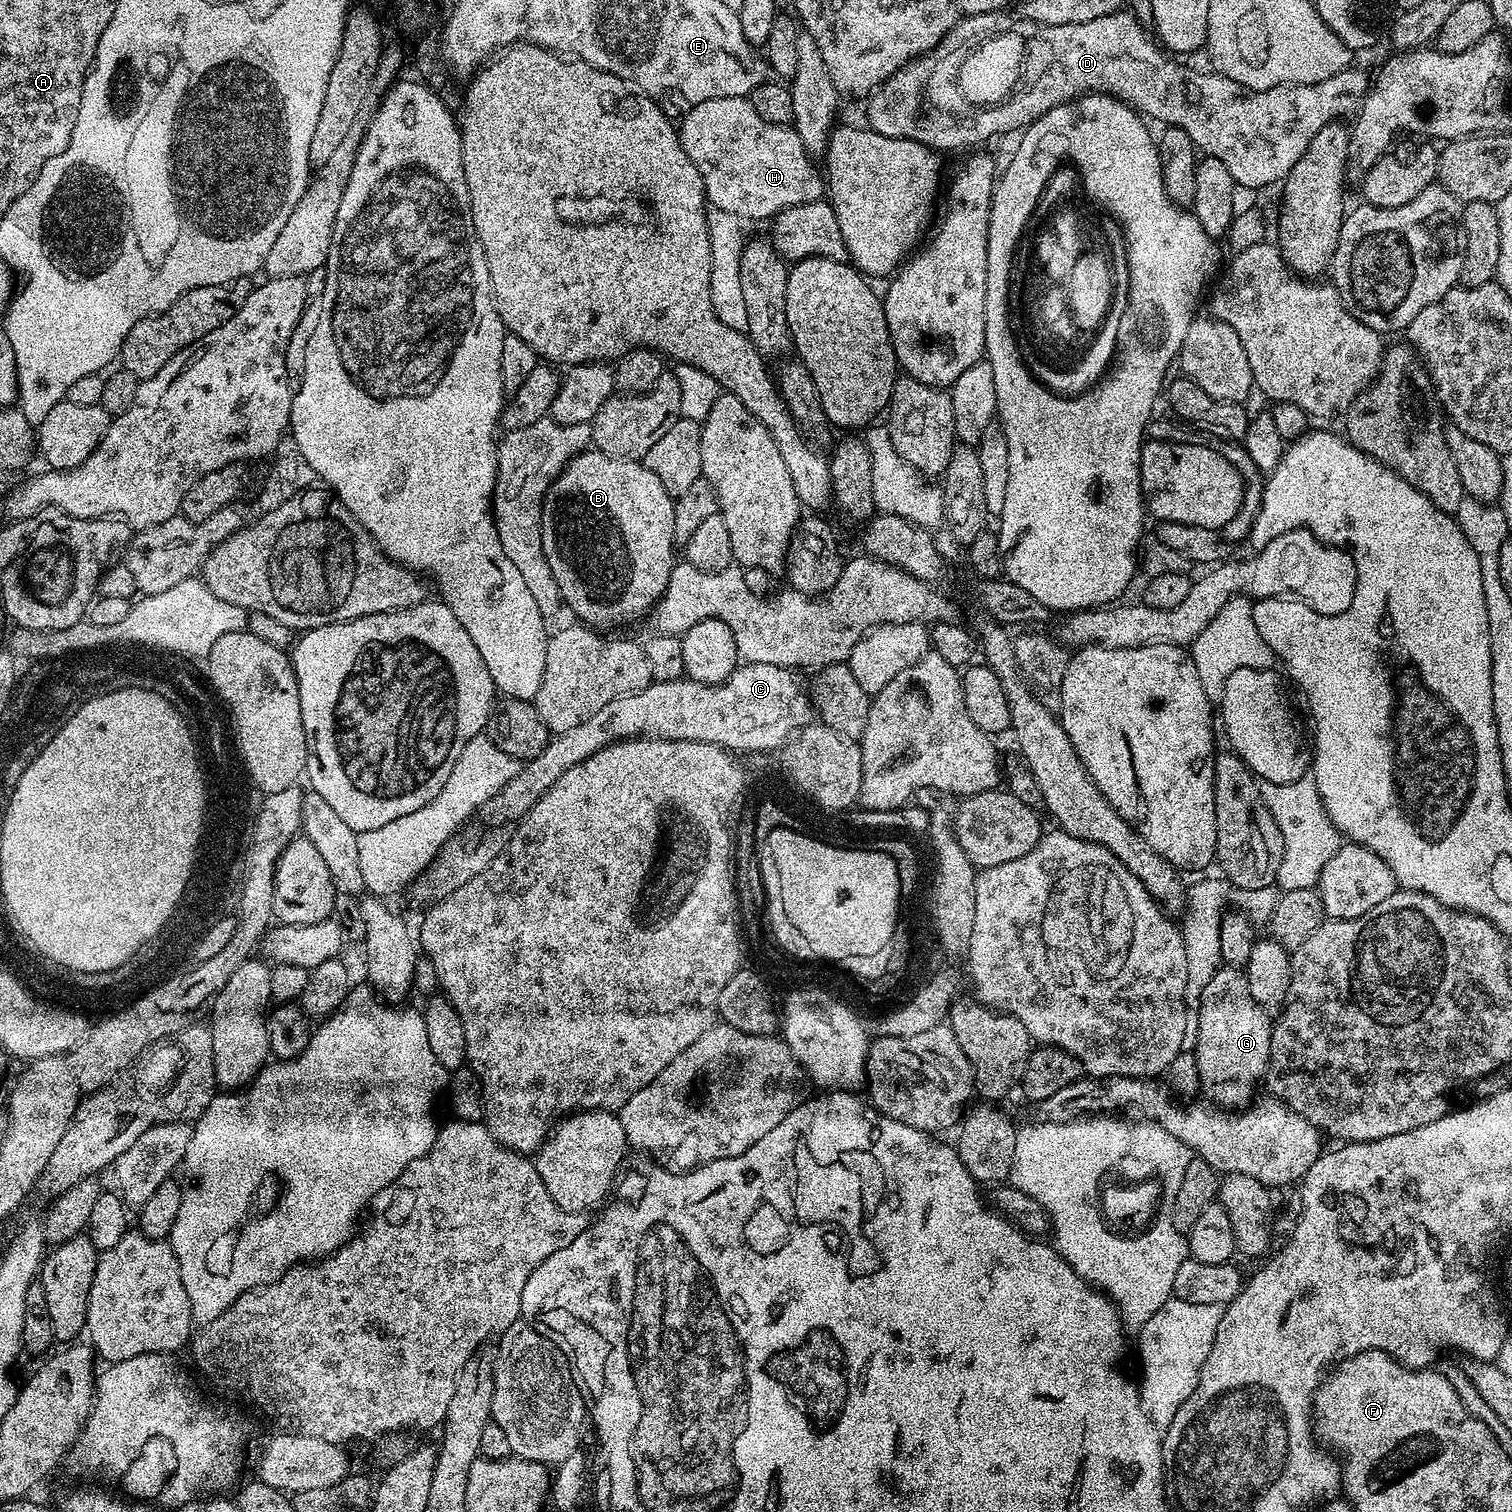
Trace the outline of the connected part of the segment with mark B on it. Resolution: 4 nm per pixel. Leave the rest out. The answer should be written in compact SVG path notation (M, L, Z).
M585 450L576 455L568 462L556 476L555 482L548 488L544 496L544 505L542 506L542 550L546 554L546 562L550 562L550 570L554 574L554 582L558 582L560 599L565 609L569 608L573 612L575 619L584 626L600 626L596 624L620 624L623 620L632 620L636 612L647 613L652 605L659 600L660 595L664 593L666 582L672 573L674 557L672 557L672 548L674 541L672 539L672 530L674 522L674 510L672 505L674 498L658 482L655 474L650 474L646 466L640 460L619 460L613 456L608 456L605 452L595 450Z

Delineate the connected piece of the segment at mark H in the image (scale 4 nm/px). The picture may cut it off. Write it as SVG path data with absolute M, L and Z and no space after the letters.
M742 96L738 98L710 98L710 102L698 102L691 105L687 111L688 113L681 120L678 120L680 144L686 150L690 162L694 162L694 166L698 166L698 174L702 174L704 195L711 207L729 211L730 214L738 216L741 221L747 222L747 220L764 220L767 216L774 218L790 206L809 204L810 202L821 199L825 195L825 181L822 179L821 173L820 176L816 173L816 168L812 165L815 163L802 146L802 138L798 138L795 127L787 124L771 124L770 122L766 122L766 118L758 118L758 110L754 110L752 103Z

